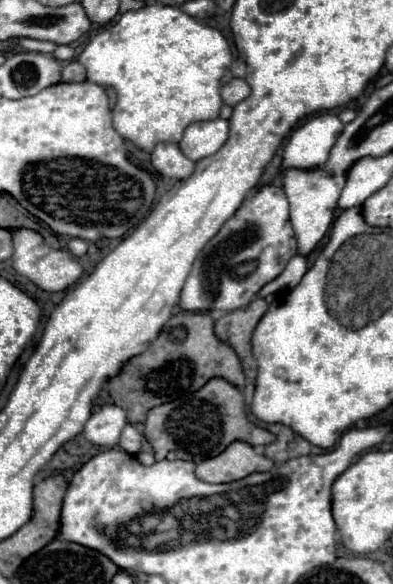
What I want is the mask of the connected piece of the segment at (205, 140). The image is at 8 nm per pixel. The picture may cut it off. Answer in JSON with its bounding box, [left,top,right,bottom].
[180,117,228,161]

